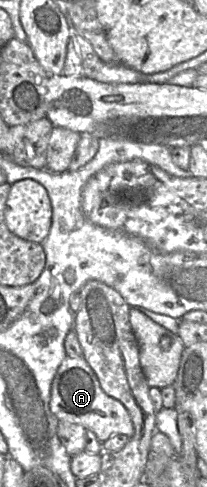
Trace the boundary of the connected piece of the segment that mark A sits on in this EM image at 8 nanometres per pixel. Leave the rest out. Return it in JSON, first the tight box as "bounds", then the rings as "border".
{"bounds":[49,356,134,443],"border":[[[66,356],[62,361],[52,382],[49,405],[60,421],[80,424],[92,430],[102,443],[118,433],[129,438],[134,435],[129,412],[120,401],[103,391],[95,372],[84,357]]]}

